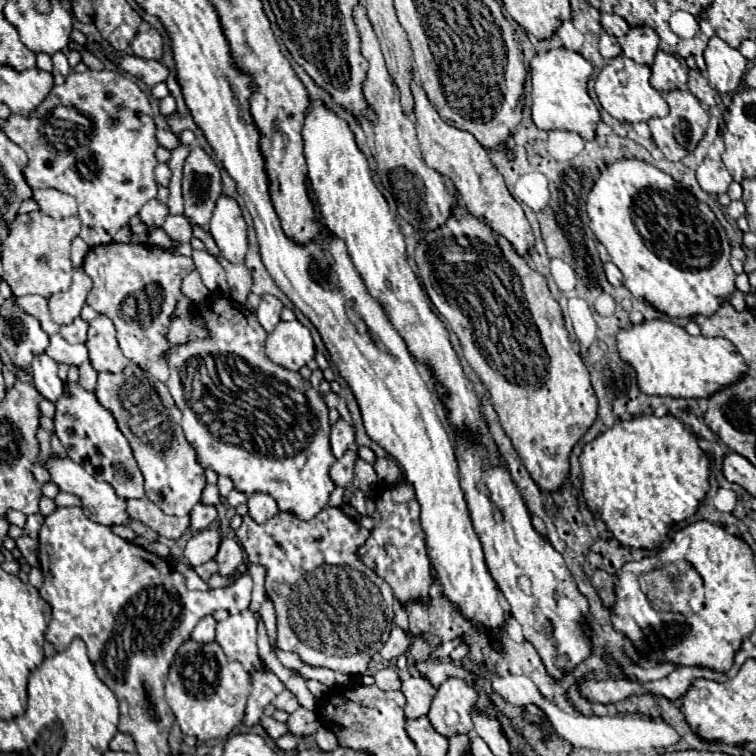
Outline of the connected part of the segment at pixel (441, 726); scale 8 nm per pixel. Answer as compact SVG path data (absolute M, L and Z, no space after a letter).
M448 679L440 685L432 707L430 721L434 729L446 737L452 733L470 731L470 705L478 701L478 691L462 679Z

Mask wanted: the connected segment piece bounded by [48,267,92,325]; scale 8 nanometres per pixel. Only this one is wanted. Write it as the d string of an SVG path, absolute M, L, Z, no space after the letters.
M76 267L70 289L64 293L56 293L48 299L48 309L52 319L58 325L70 325L86 305L90 289L92 289L92 279L84 273L82 267Z

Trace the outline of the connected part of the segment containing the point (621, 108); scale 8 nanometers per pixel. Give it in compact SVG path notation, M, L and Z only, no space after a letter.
M618 55L608 61L608 65L598 73L594 91L598 95L600 105L618 121L628 121L628 123L638 123L638 121L648 121L652 117L664 117L668 115L668 105L660 97L660 93L648 83L650 79L650 67L648 65L638 65L632 59Z

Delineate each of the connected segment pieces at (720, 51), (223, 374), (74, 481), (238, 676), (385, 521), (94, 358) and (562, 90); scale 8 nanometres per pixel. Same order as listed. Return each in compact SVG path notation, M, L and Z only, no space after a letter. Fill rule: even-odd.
M720 37L710 39L704 59L710 87L718 93L734 93L748 69L748 59L738 49L726 45Z
M212 293L198 309L212 337L178 345L176 353L166 355L170 365L170 379L166 385L182 411L182 427L186 439L196 447L198 463L206 469L214 469L218 475L228 475L234 487L246 495L256 491L268 493L276 499L280 511L292 513L298 519L312 519L328 505L330 493L336 487L330 479L330 467L336 463L336 457L330 449L328 407L322 395L300 373L274 365L266 357L268 333L244 305ZM196 377L202 381L200 391L196 391Z
M52 457L52 461L48 463L48 471L52 475L52 481L60 487L60 491L64 493L72 493L78 495L82 499L82 509L88 515L88 519L112 527L112 525L128 525L132 521L132 517L126 511L126 499L120 499L116 495L116 491L112 489L110 483L104 481L96 481L92 475L88 475L88 471L84 471L78 463L72 463L72 459L58 459Z
M184 641L178 647L178 653L170 665L170 673L166 679L166 701L170 709L176 715L181 731L190 736L194 736L198 741L210 741L218 737L226 737L242 719L244 719L244 709L246 709L246 699L248 699L248 673L242 667L242 663L228 661L224 655L222 647L212 641L212 643L198 643L198 641Z
M398 483L394 487L386 487L376 491L376 529L370 533L368 541L358 549L364 565L376 571L388 585L392 587L396 599L400 603L410 601L426 601L428 589L432 583L432 565L424 547L424 531L420 527L420 505L416 503L416 495L410 483Z
M104 315L90 321L86 347L88 347L88 353L90 353L92 367L96 371L122 373L124 367L130 363L118 347L116 329L112 327L112 321Z
M564 47L550 49L546 53L534 55L530 61L530 77L532 77L532 121L540 129L564 129L574 131L582 139L592 139L594 129L600 121L598 107L590 99L586 91L586 83L590 79L592 65L580 53L568 51Z

